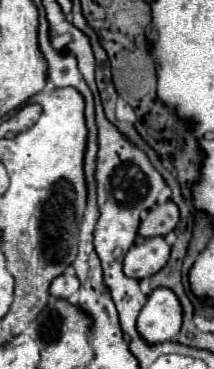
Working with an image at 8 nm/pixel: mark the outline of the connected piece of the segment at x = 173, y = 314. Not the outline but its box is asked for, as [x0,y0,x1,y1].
[137,287,183,343]

